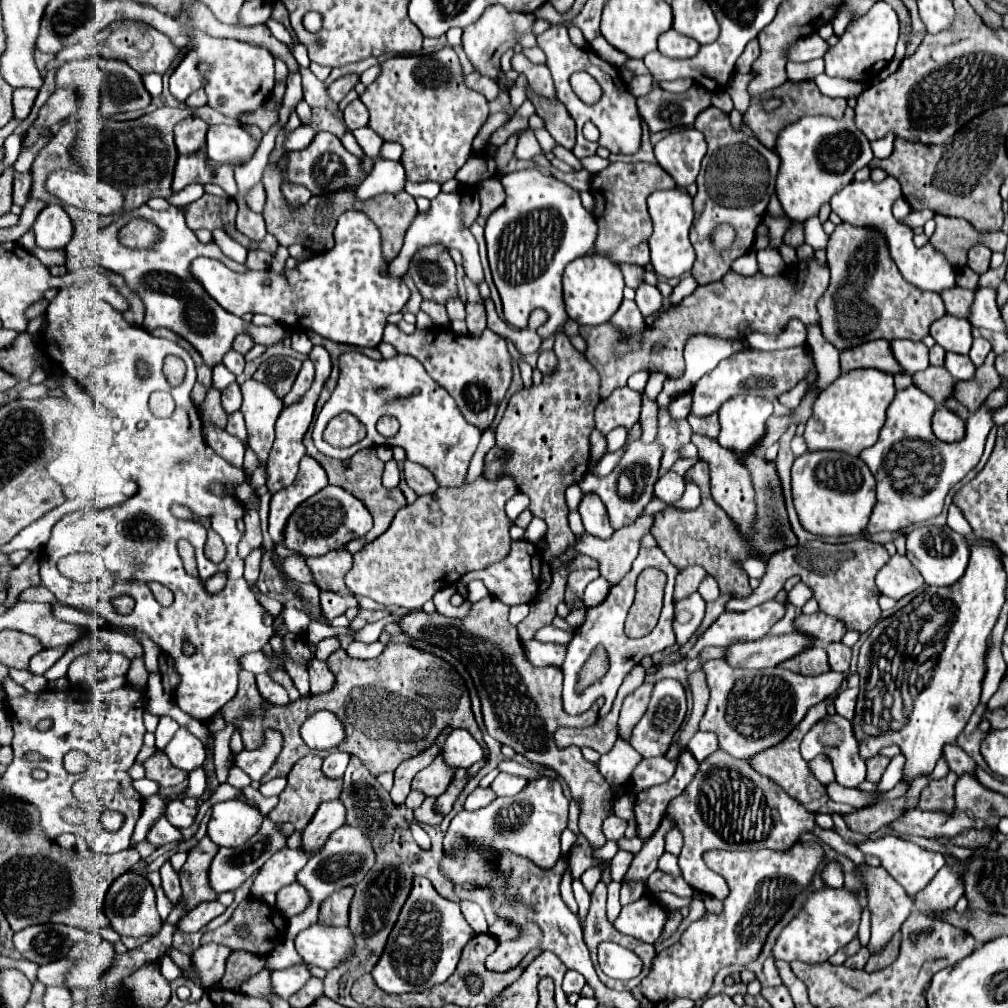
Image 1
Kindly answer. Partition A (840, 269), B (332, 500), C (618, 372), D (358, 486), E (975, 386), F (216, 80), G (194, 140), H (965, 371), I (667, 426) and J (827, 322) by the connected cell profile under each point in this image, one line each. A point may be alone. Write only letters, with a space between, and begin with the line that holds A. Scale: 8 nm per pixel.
A J
B
C
D
E
F
G
H
I

